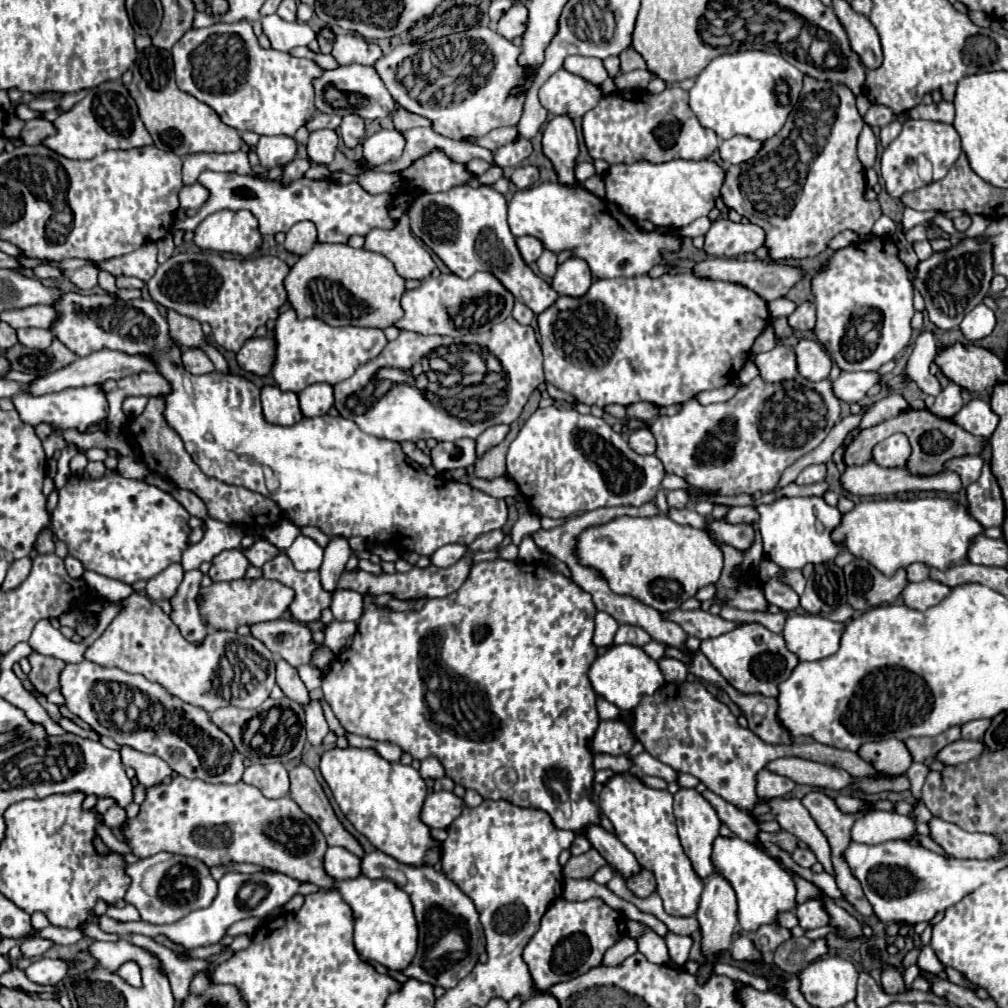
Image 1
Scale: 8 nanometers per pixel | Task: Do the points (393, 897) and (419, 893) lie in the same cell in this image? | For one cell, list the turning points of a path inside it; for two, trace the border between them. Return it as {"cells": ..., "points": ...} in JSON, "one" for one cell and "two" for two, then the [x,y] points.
{"cells":"two","points":[[401,888],[401,890],[404,890],[409,895],[419,929],[416,956],[403,972]]}

